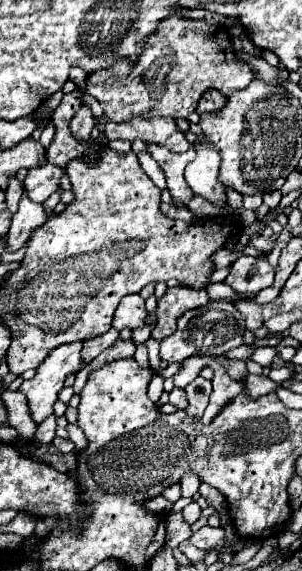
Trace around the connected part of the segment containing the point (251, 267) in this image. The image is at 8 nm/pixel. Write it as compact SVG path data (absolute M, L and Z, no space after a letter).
M240 255L232 267L230 267L230 273L226 277L226 283L240 295L256 295L258 291L270 287L274 283L274 267L268 263L268 255L258 255L258 257L252 257L252 255Z

